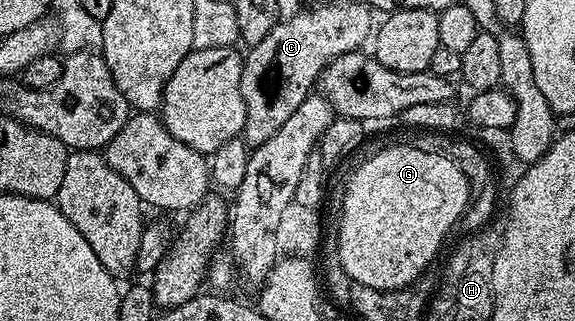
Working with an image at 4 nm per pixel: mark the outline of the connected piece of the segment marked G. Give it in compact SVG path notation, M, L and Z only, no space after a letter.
M401 144L398 148L385 148L382 152L377 152L374 156L369 156L353 173L349 176L349 181L345 184L345 197L341 200L341 221L336 221L336 228L339 234L339 259L343 264L343 269L350 276L353 284L371 286L375 290L390 292L400 288L410 287L422 279L421 275L429 268L429 263L437 256L437 251L441 248L441 243L449 236L449 231L465 215L465 208L469 200L469 180L464 176L464 170L451 157L442 156L439 153L427 154L427 150L416 146Z

